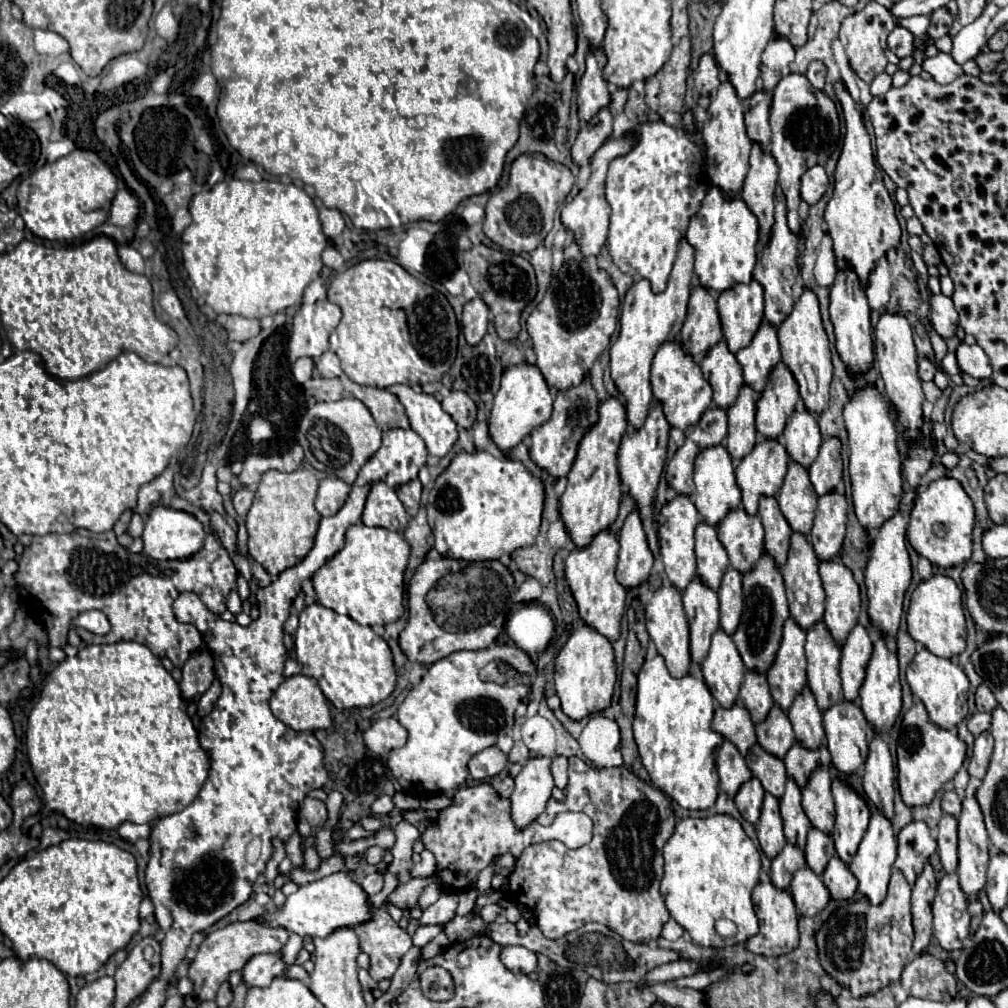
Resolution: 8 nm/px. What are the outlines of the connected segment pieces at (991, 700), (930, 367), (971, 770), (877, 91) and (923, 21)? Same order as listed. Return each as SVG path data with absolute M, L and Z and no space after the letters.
M980 684L976 690L976 708L980 712L992 712L998 706L994 694L990 692L990 688L986 684Z
M920 358L918 360L918 374L920 374L922 380L932 380L934 374L936 374L936 368L928 358Z
M982 732L976 742L974 742L974 754L970 758L968 764L968 774L976 776L976 778L984 778L988 764L990 764L990 756L992 756L992 748L994 748L994 740L990 732Z
M882 72L882 74L878 74L878 76L874 78L874 82L870 84L870 92L872 92L872 96L880 96L880 94L888 92L890 86L892 86L892 78Z
M916 16L916 18L902 18L902 20L896 20L898 24L902 24L904 28L910 28L910 32L914 34L914 38L916 38L916 46L918 46L918 42L924 38L924 42L928 42L928 44L932 44L928 38L926 38L926 30L928 30L928 26L930 26L930 18L928 16Z

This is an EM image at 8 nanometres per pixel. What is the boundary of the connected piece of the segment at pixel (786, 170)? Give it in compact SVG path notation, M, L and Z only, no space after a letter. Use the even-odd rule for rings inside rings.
M788 74L784 76L772 94L772 106L770 106L770 128L772 128L772 142L770 142L770 154L776 160L780 168L778 184L782 186L782 192L786 196L786 218L788 228L802 236L802 218L798 216L800 206L800 178L802 174L820 164L824 166L832 152L838 146L840 140L840 118L836 104L826 98L820 90L812 88L806 76L802 74Z

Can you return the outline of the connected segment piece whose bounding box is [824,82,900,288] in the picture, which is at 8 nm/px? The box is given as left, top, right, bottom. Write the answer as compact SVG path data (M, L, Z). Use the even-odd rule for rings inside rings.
M844 84L834 86L836 96L842 104L844 120L846 120L846 138L844 148L836 166L836 184L834 196L830 198L824 220L828 236L832 238L832 248L836 256L838 268L850 268L858 274L860 286L866 288L870 272L878 266L878 260L888 254L888 250L896 250L900 244L900 226L894 214L894 202L888 196L880 168L874 164L874 154L870 146L870 136L864 128L862 116L858 112L858 104L852 100Z

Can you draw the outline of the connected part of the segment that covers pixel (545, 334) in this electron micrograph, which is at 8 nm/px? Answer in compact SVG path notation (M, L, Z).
M564 262L552 276L544 300L526 320L538 356L536 366L546 382L558 390L578 386L600 352L610 344L618 322L618 290L606 270L592 270L588 262Z

